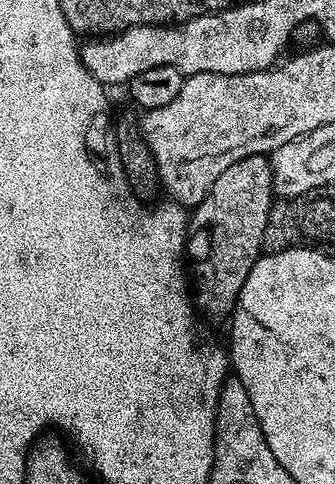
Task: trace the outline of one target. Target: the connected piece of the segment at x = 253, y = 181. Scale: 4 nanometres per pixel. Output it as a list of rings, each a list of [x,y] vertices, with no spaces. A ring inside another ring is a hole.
[[[252,155],[227,165],[207,197],[192,208],[185,253],[191,272],[191,294],[202,316],[225,320],[232,316],[243,281],[247,281],[247,273],[251,273],[255,261],[263,254],[263,229],[267,229],[267,217],[274,202],[269,155]]]

